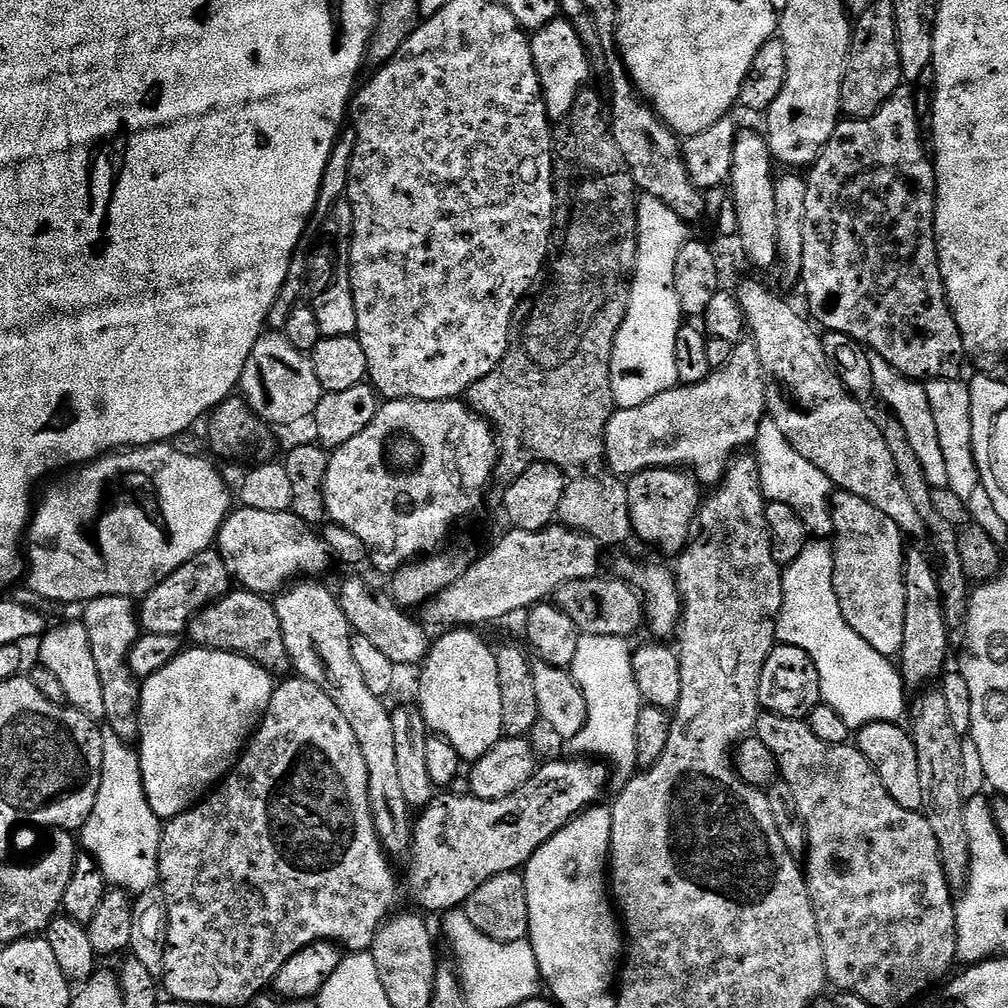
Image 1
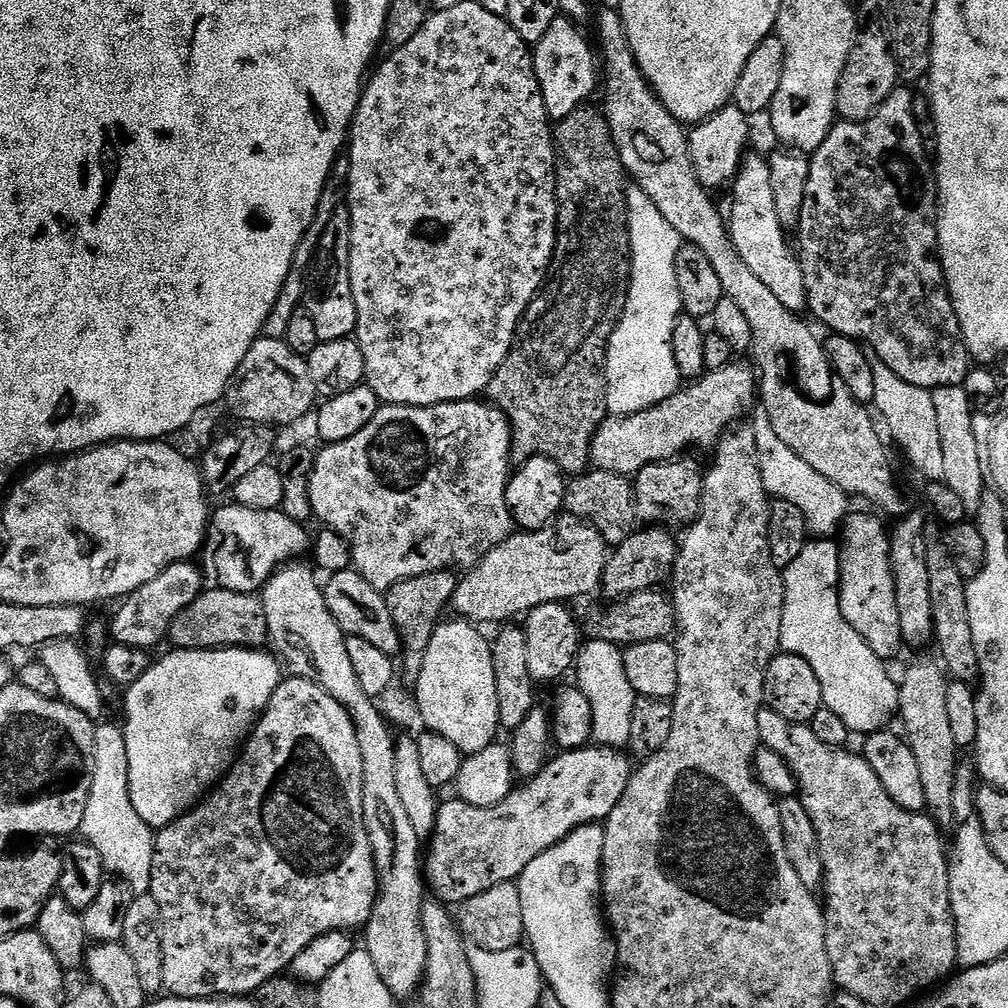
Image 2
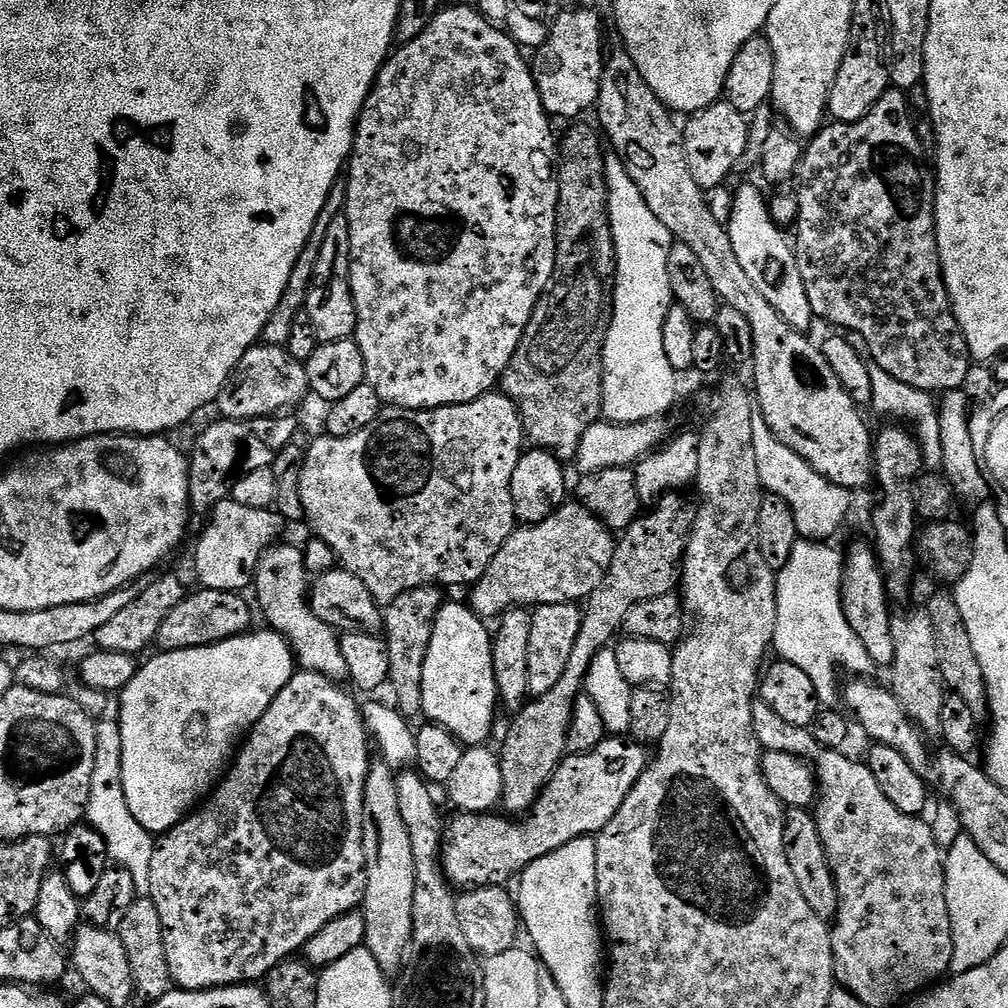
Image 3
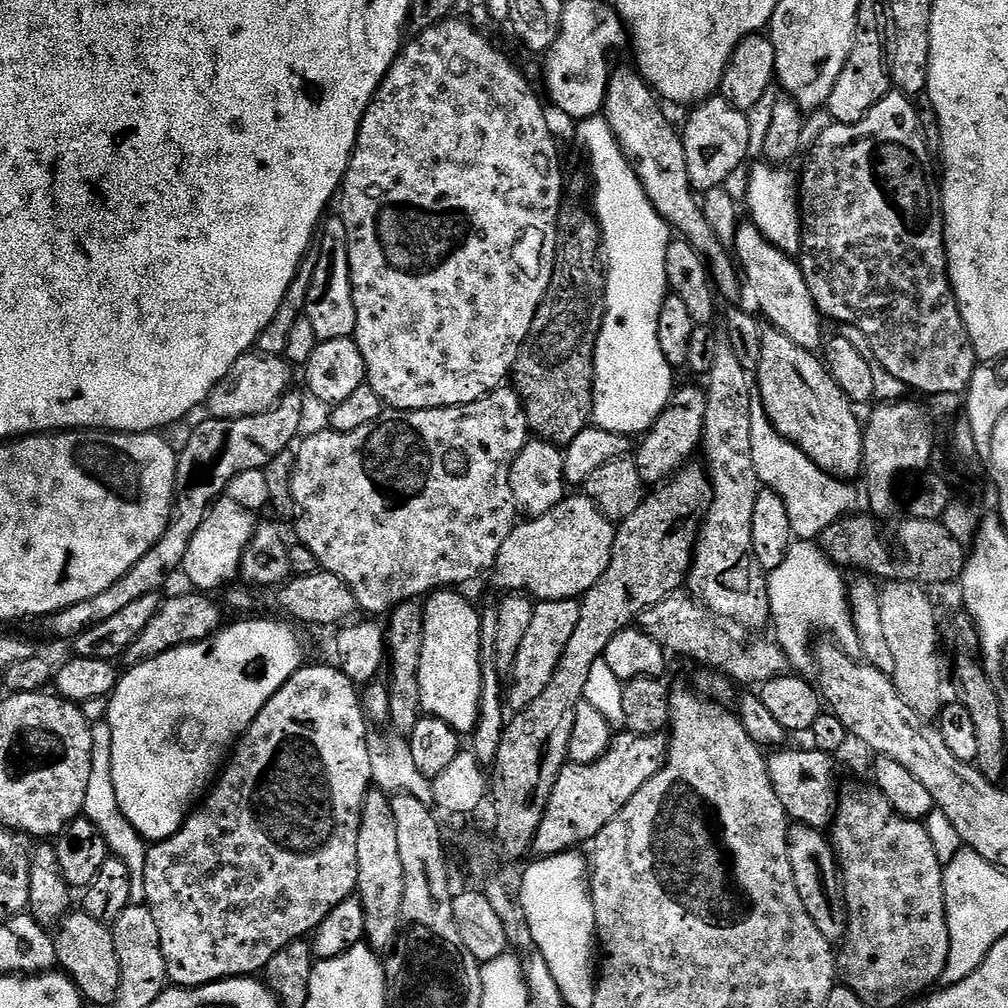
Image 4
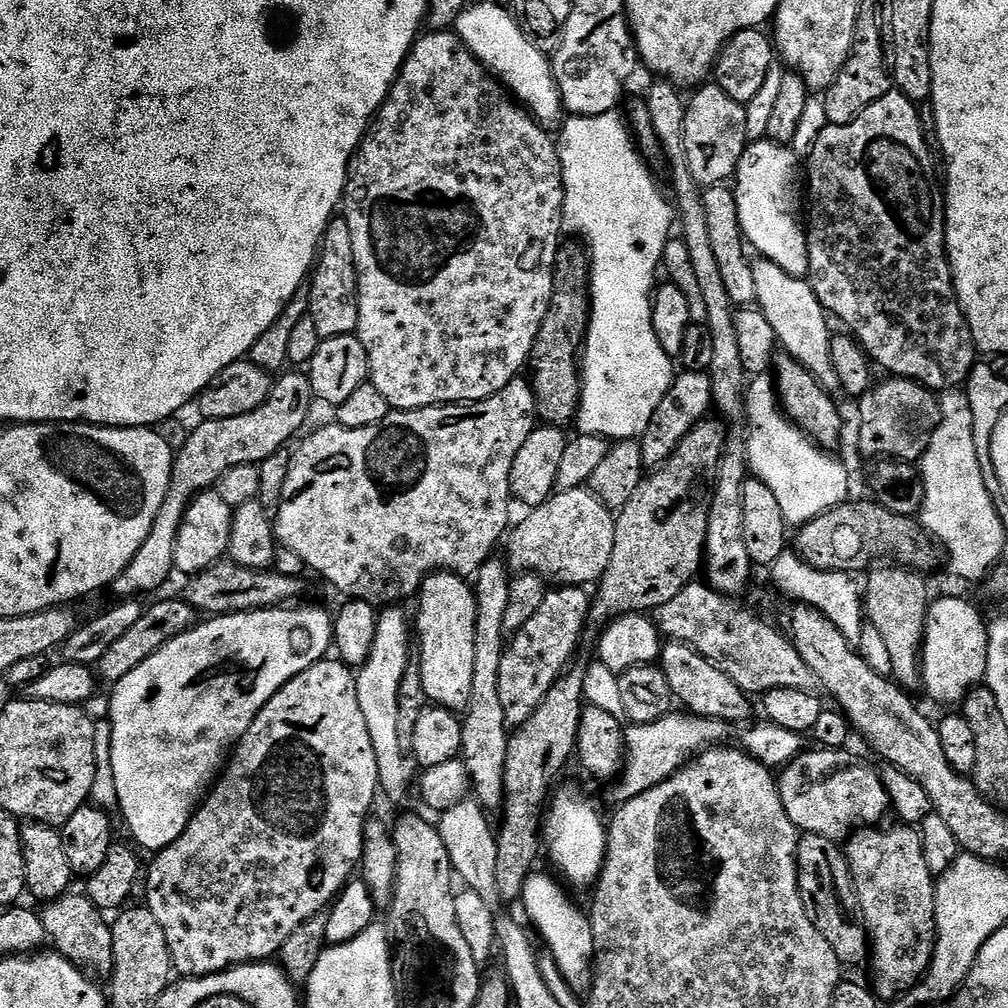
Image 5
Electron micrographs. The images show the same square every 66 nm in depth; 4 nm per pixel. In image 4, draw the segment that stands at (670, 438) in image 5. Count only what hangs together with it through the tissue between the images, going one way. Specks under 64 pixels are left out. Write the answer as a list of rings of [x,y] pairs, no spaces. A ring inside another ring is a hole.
[[[688,384],[685,388],[677,387],[673,391],[667,406],[658,414],[652,427],[643,433],[639,441],[640,449],[634,452],[634,459],[638,466],[638,474],[645,485],[655,486],[663,484],[668,477],[680,471],[685,464],[693,459],[692,456],[701,451],[704,443],[704,419],[706,418],[707,391],[696,384]]]

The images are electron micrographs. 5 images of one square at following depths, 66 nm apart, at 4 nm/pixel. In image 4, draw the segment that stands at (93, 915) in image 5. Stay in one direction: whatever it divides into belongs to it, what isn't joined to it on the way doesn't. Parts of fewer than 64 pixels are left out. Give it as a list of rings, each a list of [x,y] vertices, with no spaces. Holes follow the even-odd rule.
[[[73,910],[60,921],[54,939],[57,965],[80,987],[81,997],[87,1003],[89,1000],[92,1004],[115,1005],[124,982],[124,968],[120,965],[111,927],[90,918],[83,910]]]

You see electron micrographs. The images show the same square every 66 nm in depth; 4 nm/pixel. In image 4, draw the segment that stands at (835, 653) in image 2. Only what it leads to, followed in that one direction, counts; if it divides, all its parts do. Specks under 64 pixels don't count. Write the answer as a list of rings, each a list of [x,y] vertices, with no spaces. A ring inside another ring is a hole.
[[[795,539],[782,564],[767,575],[774,639],[786,654],[789,665],[801,675],[806,676],[815,671],[812,638],[820,630],[830,632],[835,643],[848,656],[860,656],[861,643],[854,630],[848,582],[841,573],[843,571],[833,564],[815,541]]]

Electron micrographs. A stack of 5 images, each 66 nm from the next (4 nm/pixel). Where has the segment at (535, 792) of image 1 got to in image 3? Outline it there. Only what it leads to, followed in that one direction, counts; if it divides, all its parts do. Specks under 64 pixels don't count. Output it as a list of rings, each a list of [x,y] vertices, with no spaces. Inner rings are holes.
[[[606,738],[597,748],[583,754],[568,754],[550,778],[550,782],[536,799],[536,807],[523,818],[509,818],[507,815],[485,814],[482,812],[455,813],[456,817],[444,825],[444,837],[440,847],[440,864],[449,885],[456,890],[471,890],[489,886],[504,886],[508,879],[524,871],[529,864],[546,858],[554,850],[566,846],[566,842],[583,836],[595,837],[618,814],[622,802],[634,790],[638,778],[647,770],[650,752],[645,745],[637,744],[631,738]]]

